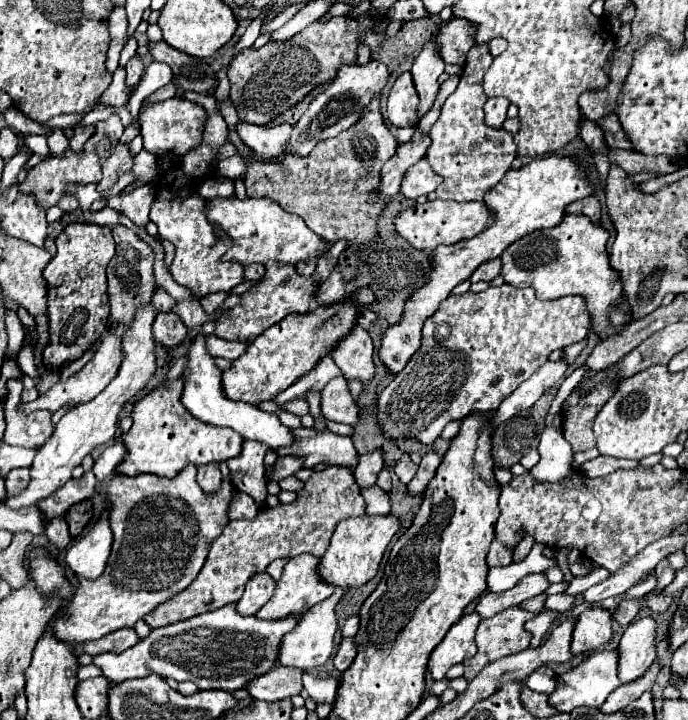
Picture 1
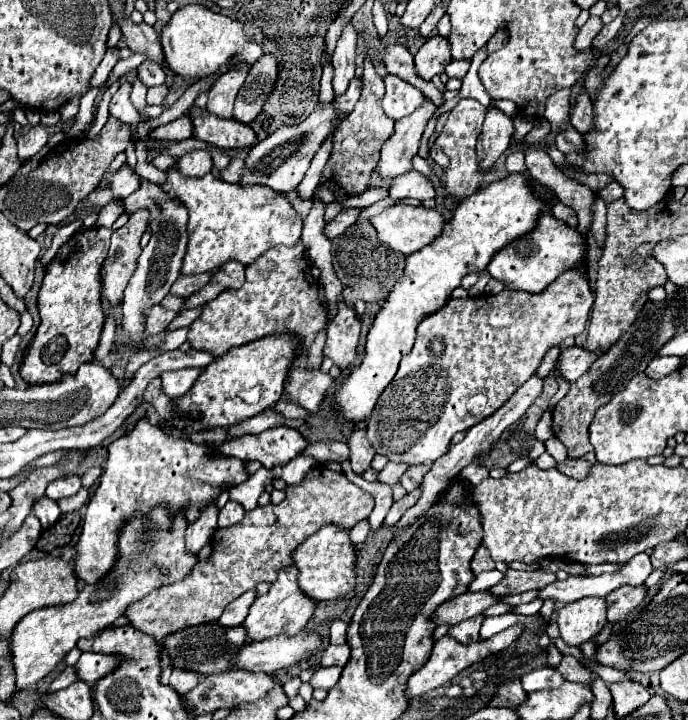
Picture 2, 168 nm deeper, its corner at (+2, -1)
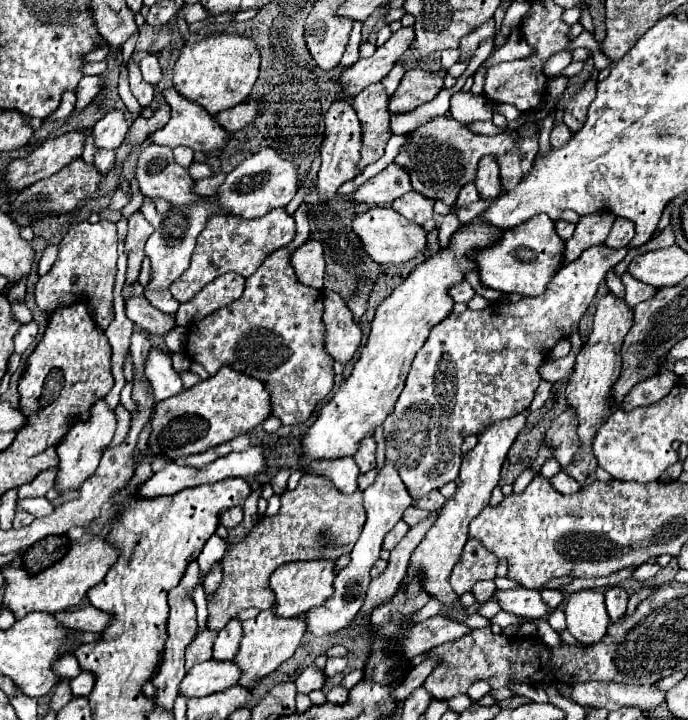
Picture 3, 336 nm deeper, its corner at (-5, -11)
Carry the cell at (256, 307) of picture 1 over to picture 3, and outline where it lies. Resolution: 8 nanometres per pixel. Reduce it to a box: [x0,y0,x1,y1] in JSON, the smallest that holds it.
[185,202,333,424]

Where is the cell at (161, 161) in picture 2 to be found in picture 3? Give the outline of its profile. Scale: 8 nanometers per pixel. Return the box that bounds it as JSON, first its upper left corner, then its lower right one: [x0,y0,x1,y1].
[189,162,213,180]

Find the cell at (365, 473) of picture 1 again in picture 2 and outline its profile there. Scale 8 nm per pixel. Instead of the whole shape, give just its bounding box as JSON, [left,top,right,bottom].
[346,430,376,474]

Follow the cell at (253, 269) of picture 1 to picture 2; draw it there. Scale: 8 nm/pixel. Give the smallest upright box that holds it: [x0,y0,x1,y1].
[184,262,244,308]

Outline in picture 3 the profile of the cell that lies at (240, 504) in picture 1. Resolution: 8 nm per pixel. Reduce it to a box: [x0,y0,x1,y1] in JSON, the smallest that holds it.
[221,506,243,530]

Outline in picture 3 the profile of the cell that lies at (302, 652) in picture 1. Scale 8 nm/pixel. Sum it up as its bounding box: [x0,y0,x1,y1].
[179,660,243,698]

